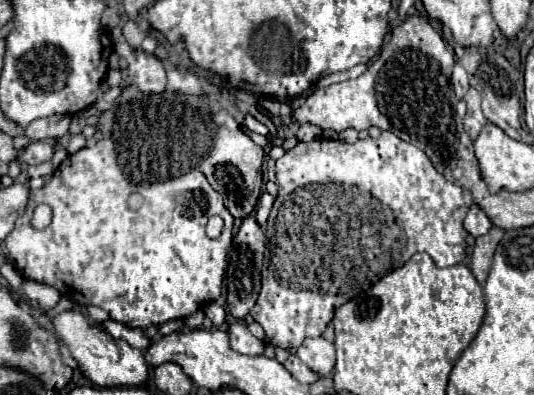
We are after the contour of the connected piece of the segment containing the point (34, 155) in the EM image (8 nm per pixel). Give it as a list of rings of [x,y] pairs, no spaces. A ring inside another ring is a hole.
[[[31,142],[27,148],[21,150],[19,160],[23,160],[29,166],[47,162],[53,158],[53,144],[51,142]]]

